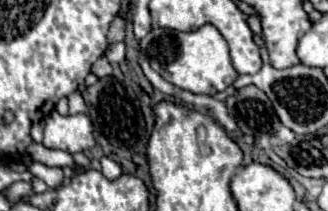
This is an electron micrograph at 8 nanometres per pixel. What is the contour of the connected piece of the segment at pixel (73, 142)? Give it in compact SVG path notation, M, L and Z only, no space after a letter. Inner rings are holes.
M52 110L46 116L46 128L44 128L44 140L42 144L46 148L64 150L68 154L84 152L96 144L92 134L92 122L88 114L74 114L74 116L62 116L56 110Z

